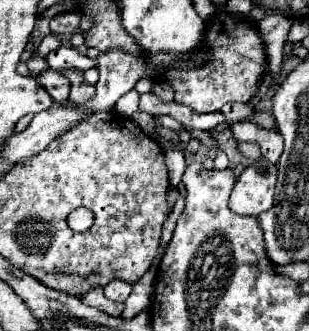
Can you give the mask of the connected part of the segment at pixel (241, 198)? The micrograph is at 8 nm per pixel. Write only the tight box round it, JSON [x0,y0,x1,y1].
[229,157,277,215]

